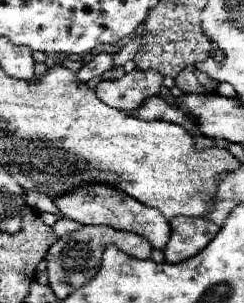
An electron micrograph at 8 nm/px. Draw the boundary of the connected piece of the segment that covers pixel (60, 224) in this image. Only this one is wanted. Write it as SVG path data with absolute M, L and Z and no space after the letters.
M59 219L55 225L53 225L53 233L57 235L57 237L63 237L63 235L67 235L67 233L71 233L71 231L75 231L75 229L79 229L81 225L79 223L75 223L75 221L71 221L71 219Z

